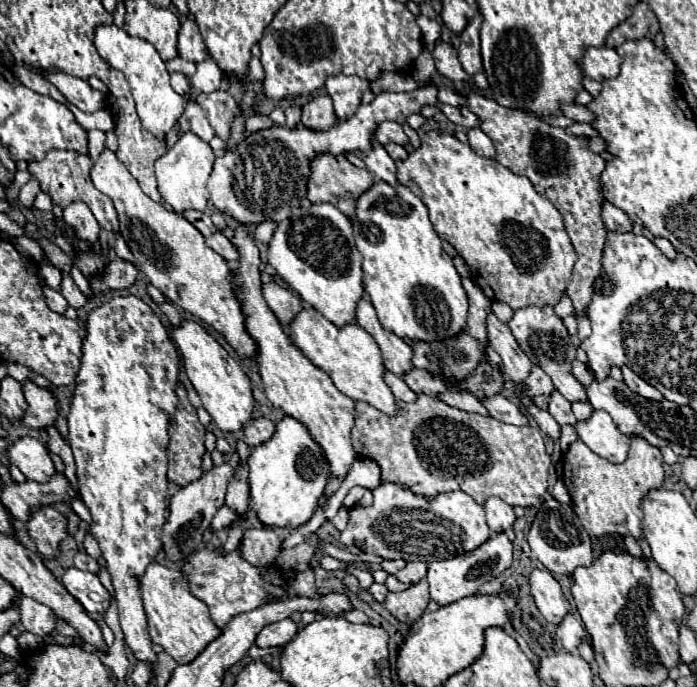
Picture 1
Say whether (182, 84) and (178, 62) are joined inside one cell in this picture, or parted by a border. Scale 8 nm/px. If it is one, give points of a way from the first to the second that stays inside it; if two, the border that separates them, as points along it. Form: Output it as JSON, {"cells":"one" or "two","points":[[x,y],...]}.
{"cells":"two","points":[[170,73],[179,72],[184,73],[188,76],[192,76]]}

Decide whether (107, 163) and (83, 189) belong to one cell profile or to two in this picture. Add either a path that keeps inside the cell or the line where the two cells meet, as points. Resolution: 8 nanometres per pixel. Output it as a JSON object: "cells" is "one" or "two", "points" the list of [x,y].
{"cells":"two","points":[[94,162],[90,172],[92,182],[101,193],[111,198],[118,215]]}

